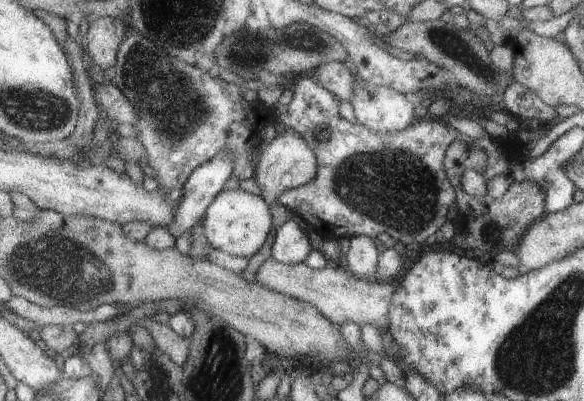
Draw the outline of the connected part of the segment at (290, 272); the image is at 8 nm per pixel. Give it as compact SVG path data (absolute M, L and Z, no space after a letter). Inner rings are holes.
M271 257L261 262L254 274L254 281L269 290L310 304L330 323L370 324L385 331L388 328L388 306L393 294L394 281L353 277L344 265L338 266L331 259L327 259L327 264L322 269L312 269L303 261L285 264Z

